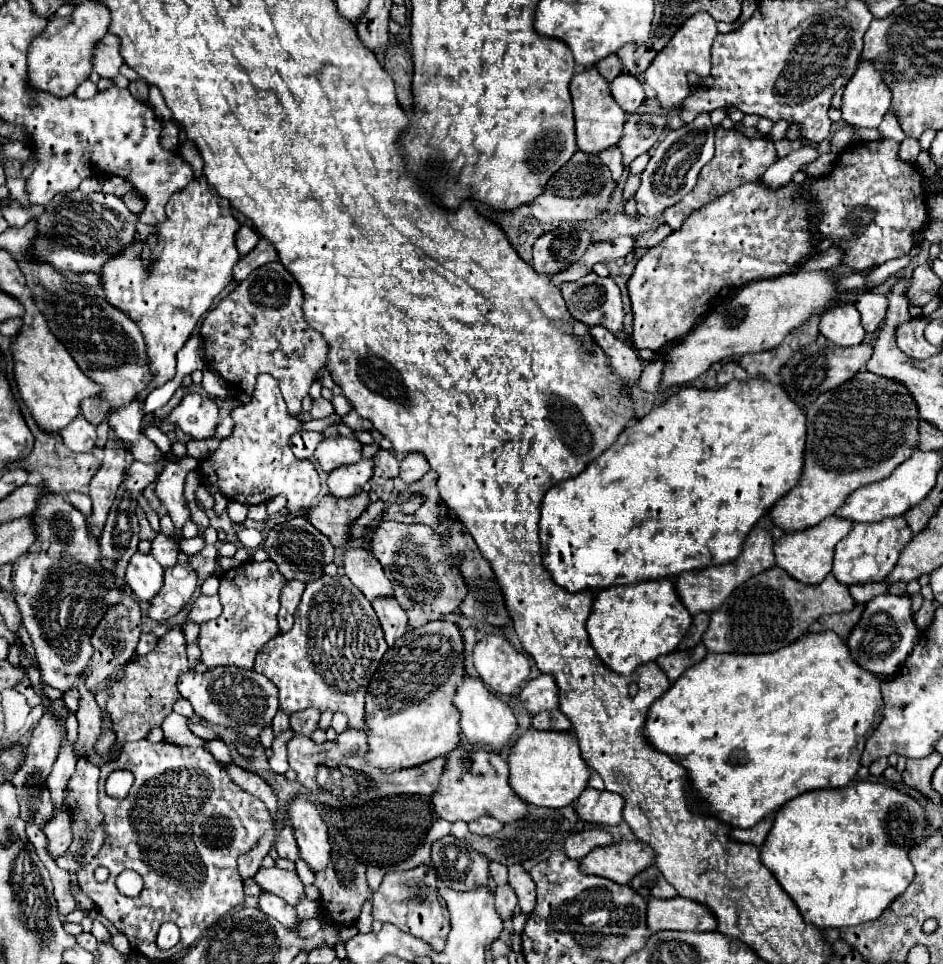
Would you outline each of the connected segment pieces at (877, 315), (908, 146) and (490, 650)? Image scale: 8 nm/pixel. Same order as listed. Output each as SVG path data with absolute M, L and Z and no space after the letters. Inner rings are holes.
M865 292L857 300L857 308L861 312L861 322L869 334L881 328L887 312L887 298L875 292Z
M905 138L903 142L901 142L901 148L899 148L899 156L903 156L903 160L909 160L909 162L913 162L917 156L919 156L919 152L921 152L921 146L919 146L919 140L917 138Z
M487 634L477 642L473 662L485 684L497 694L513 694L519 684L529 680L531 672L529 656L499 634Z

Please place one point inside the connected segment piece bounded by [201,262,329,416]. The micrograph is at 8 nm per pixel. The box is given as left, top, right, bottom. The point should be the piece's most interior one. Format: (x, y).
(259, 328)

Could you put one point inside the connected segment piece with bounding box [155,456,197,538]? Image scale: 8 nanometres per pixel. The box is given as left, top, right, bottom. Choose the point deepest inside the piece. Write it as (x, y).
(169, 488)

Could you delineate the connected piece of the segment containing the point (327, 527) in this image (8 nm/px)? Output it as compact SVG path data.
M361 492L351 498L335 498L327 494L317 506L309 510L309 522L323 534L329 536L335 548L341 548L349 542L349 530L353 522L367 510L371 498L367 492Z

